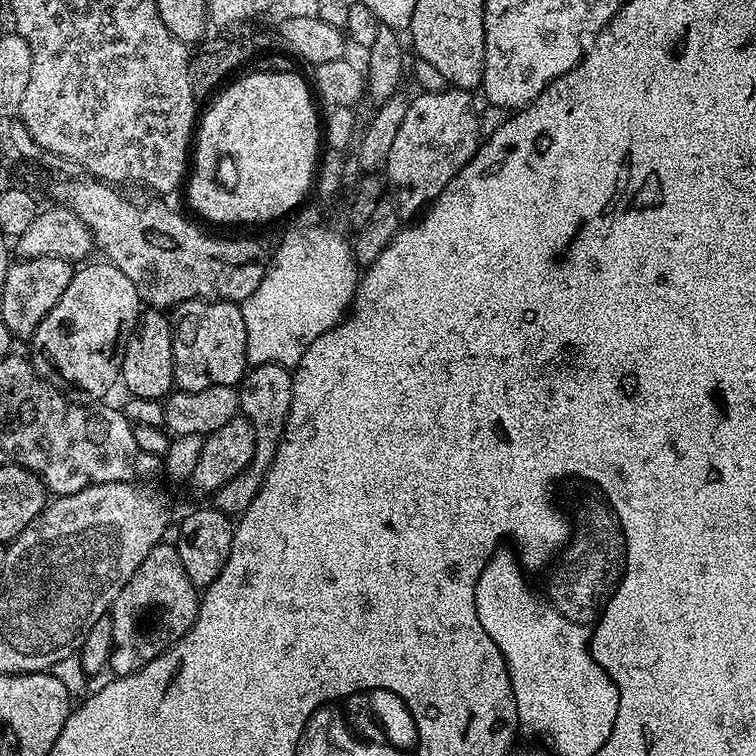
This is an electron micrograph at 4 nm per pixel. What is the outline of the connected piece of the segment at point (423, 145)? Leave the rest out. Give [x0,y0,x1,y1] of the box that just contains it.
[386,86,482,214]

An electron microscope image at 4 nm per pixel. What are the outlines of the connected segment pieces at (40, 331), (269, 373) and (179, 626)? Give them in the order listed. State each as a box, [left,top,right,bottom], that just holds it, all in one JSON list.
[[30,264,142,402],[214,364,292,514],[108,542,200,676]]

